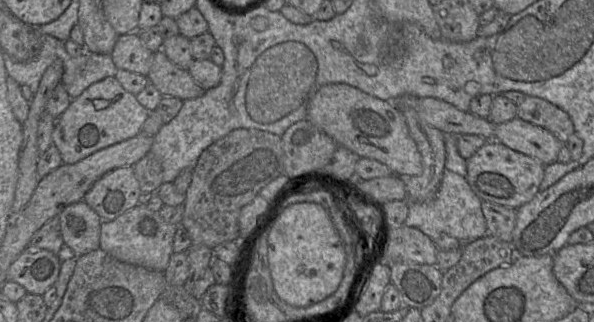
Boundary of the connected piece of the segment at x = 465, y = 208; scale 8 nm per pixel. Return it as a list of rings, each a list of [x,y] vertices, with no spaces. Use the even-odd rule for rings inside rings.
[[[444,133],[446,149],[445,170],[435,197],[426,202],[408,203],[408,216],[404,225],[415,227],[432,240],[440,233],[457,238],[461,243],[470,243],[488,234],[487,223],[481,208],[481,199],[467,182],[467,160],[458,151],[458,135]]]

